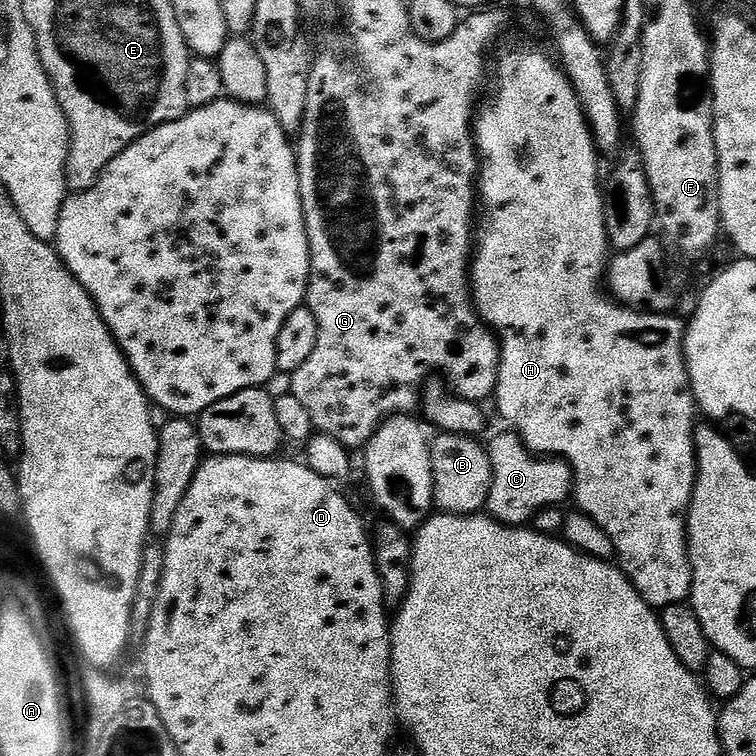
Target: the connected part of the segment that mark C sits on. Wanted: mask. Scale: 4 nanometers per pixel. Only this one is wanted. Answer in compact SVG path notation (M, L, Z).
M503 431L486 444L492 467L492 485L486 512L499 524L528 526L544 508L567 505L567 500L569 503L574 492L572 468L565 460L531 452L515 432Z

